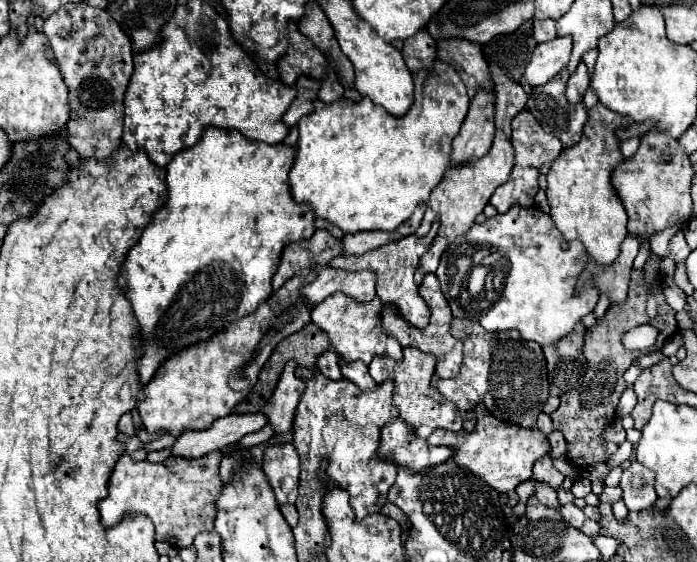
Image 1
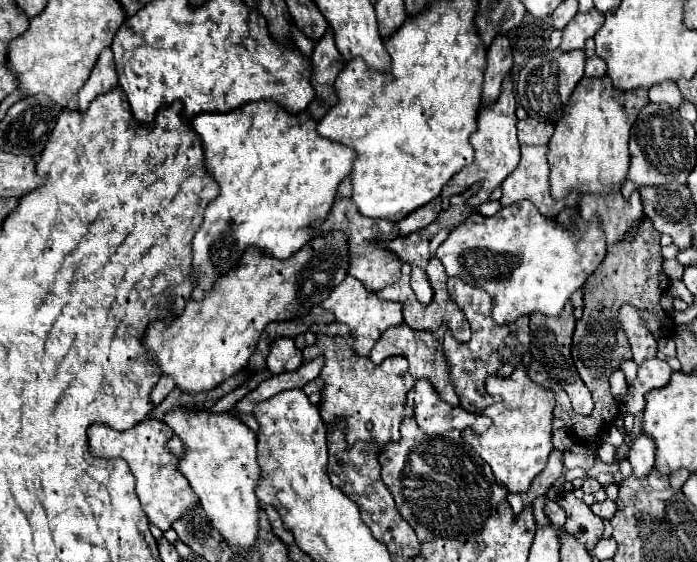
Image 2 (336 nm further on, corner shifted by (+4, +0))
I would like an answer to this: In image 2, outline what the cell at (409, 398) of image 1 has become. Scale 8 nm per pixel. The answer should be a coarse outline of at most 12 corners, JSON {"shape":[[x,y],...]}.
{"shape":[[409,325],[389,329],[371,349],[377,365],[407,357],[411,377],[427,379],[457,407],[441,339]]}

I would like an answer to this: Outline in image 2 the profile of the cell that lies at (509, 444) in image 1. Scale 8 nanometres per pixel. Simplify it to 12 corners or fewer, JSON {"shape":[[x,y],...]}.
{"shape":[[525,367],[487,377],[491,427],[461,439],[509,493],[553,451],[555,397]]}

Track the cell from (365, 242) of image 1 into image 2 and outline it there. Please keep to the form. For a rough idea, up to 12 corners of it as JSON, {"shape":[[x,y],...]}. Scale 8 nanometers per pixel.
{"shape":[[439,197],[397,223],[401,235],[427,227],[439,215]]}

